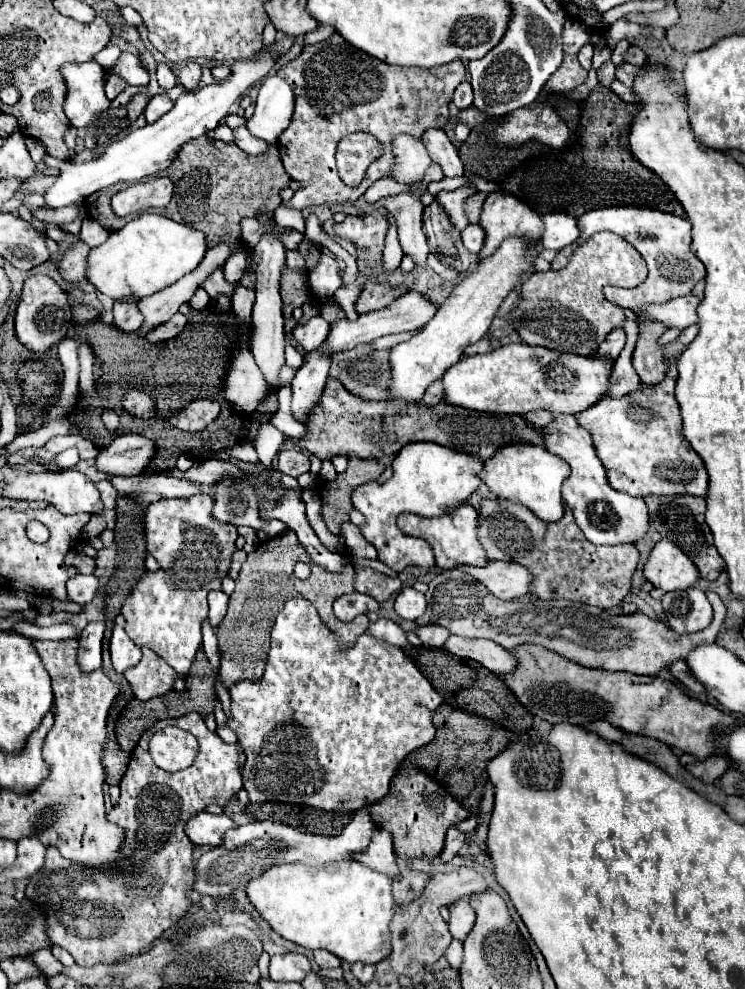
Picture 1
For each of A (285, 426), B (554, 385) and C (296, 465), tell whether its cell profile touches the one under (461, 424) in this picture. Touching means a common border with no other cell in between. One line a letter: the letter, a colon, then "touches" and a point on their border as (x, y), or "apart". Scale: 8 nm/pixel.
A: touches (302, 435)
B: touches (478, 410)
C: touches (303, 450)

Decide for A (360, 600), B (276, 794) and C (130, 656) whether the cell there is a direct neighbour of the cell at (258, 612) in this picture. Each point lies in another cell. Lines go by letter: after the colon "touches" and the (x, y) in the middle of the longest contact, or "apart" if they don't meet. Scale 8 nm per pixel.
A: touches (337, 616)
B: touches (273, 624)
C: apart

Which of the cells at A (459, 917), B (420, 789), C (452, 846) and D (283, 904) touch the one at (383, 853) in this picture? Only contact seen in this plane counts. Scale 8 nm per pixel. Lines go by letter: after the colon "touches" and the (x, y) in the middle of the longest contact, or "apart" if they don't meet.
A: apart
B: touches (392, 841)
C: apart
D: touches (372, 868)

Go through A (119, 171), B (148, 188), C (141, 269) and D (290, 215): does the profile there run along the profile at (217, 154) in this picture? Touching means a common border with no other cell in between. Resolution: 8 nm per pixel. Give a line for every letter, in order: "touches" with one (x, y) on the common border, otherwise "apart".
A: touches (178, 153)
B: touches (164, 176)
C: touches (196, 230)
D: touches (275, 208)

